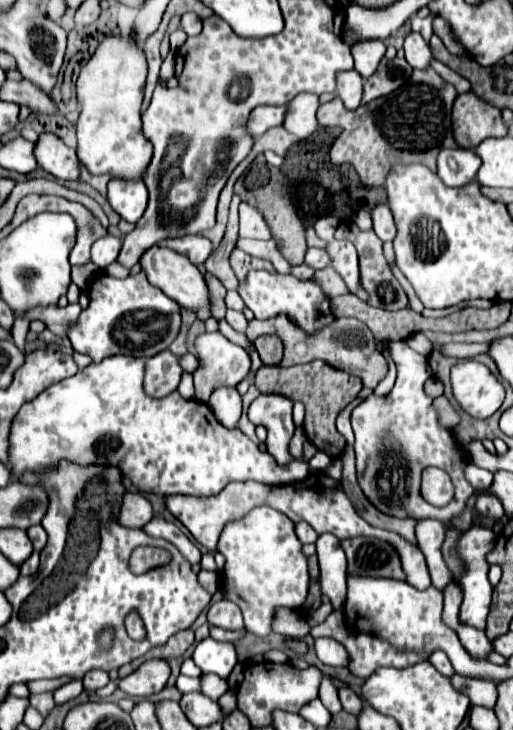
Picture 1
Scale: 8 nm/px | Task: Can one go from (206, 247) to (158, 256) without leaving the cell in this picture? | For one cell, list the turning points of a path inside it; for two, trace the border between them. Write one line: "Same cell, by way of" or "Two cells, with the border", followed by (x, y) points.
Two cells, with the border (160, 244), (160, 246), (171, 248), (174, 249), (174, 252), (181, 253), (182, 256), (185, 256), (191, 263), (197, 266)

